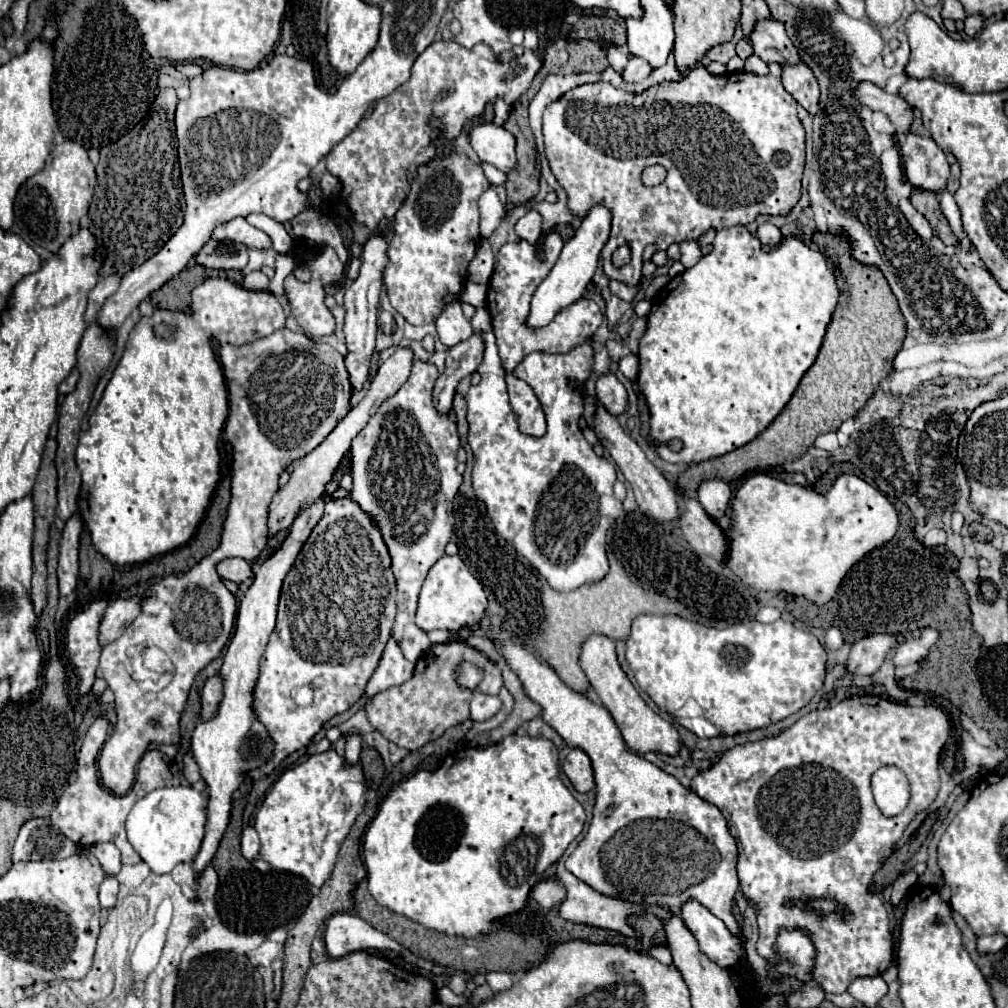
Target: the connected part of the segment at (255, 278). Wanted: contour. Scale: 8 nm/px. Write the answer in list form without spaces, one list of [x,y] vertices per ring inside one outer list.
[[[251,272],[243,280],[243,288],[247,290],[257,290],[257,292],[267,292],[269,290],[269,278],[263,272]]]

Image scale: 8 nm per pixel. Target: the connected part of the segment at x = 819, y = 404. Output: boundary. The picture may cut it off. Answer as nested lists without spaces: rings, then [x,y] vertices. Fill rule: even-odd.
[[[815,232],[813,242],[829,258],[841,292],[815,364],[811,370],[807,370],[789,404],[765,432],[761,432],[753,442],[725,456],[691,464],[677,476],[679,492],[697,492],[701,482],[713,478],[737,482],[753,470],[781,466],[801,458],[813,446],[817,436],[837,430],[847,418],[857,416],[857,412],[877,390],[879,382],[893,372],[893,358],[897,356],[907,330],[905,318],[897,306],[897,298],[891,294],[883,272],[855,262],[855,258],[849,254],[849,246],[837,236]]]

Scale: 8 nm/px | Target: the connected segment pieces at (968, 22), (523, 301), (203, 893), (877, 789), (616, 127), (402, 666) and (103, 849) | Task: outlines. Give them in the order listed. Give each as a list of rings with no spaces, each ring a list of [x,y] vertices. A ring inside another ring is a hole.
[[[973,14],[973,16],[967,16],[965,18],[965,34],[967,36],[975,36],[985,24],[985,18],[981,14]]]
[[[553,230],[553,232],[545,234],[545,258],[543,260],[537,256],[535,246],[531,246],[527,240],[507,242],[497,252],[495,272],[491,276],[491,284],[489,284],[485,302],[487,302],[487,312],[491,314],[491,324],[493,324],[493,332],[497,338],[499,356],[503,360],[503,366],[507,368],[507,374],[511,374],[513,372],[511,368],[515,368],[531,352],[549,352],[549,348],[557,348],[557,352],[565,354],[567,350],[571,350],[573,346],[577,346],[585,338],[589,338],[603,320],[599,306],[591,298],[579,298],[573,306],[567,306],[561,312],[557,312],[557,316],[547,326],[531,328],[527,324],[531,296],[537,290],[537,286],[545,280],[551,266],[557,262],[563,244],[565,242],[563,242],[561,234]]]
[[[207,866],[207,870],[203,872],[203,878],[199,878],[199,882],[197,882],[199,900],[203,900],[203,902],[213,900],[217,894],[217,888],[219,888],[219,876],[215,876],[213,866]]]
[[[885,766],[873,774],[871,780],[877,806],[887,816],[901,814],[909,802],[909,786],[905,774],[895,766]]]
[[[769,64],[769,74],[767,76],[757,76],[757,74],[749,74],[749,72],[713,76],[703,66],[697,66],[685,78],[681,78],[679,82],[663,82],[663,84],[657,84],[657,86],[645,90],[643,94],[631,94],[631,92],[625,92],[625,90],[613,88],[611,84],[595,82],[595,84],[583,84],[579,88],[573,88],[571,92],[567,92],[565,96],[561,96],[559,100],[555,100],[553,104],[547,106],[547,110],[543,114],[545,152],[547,152],[547,158],[549,158],[549,164],[551,164],[551,170],[553,170],[555,178],[567,190],[571,212],[575,212],[577,216],[583,218],[583,214],[587,214],[587,210],[591,210],[591,206],[595,202],[603,202],[603,206],[607,206],[613,212],[611,236],[607,240],[607,246],[601,250],[603,268],[605,268],[605,274],[609,278],[619,280],[619,282],[623,282],[627,286],[637,286],[639,280],[641,280],[643,262],[651,260],[651,256],[657,250],[667,250],[667,246],[673,244],[673,242],[683,242],[687,238],[697,240],[709,228],[721,230],[721,228],[729,228],[729,226],[737,226],[737,224],[749,224],[749,222],[753,222],[757,218],[757,214],[785,216],[785,214],[791,212],[791,208],[801,198],[801,174],[803,174],[806,158],[805,130],[803,130],[801,120],[797,118],[797,102],[795,102],[795,98],[781,84],[781,72],[783,72],[781,64]],[[651,164],[665,166],[667,178],[659,186],[647,188],[641,182],[641,172]],[[625,242],[629,242],[629,246],[631,246],[631,262],[621,266],[621,268],[615,268],[613,262],[611,262],[611,256]]]
[[[389,638],[387,646],[385,646],[385,652],[381,656],[381,662],[379,662],[375,674],[371,676],[371,680],[365,688],[367,696],[371,698],[377,692],[383,692],[391,686],[399,686],[399,684],[407,682],[413,676],[413,670],[415,670],[415,664],[405,660],[397,642],[393,638]]]
[[[111,842],[93,844],[89,850],[93,850],[93,854],[97,856],[105,874],[117,874],[121,870],[121,858],[119,858],[119,850],[115,844],[111,844]]]

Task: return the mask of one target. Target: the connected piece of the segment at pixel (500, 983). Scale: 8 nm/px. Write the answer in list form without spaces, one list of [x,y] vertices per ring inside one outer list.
[[[489,972],[487,984],[491,986],[493,992],[505,992],[513,986],[513,976],[507,974],[507,972]]]

